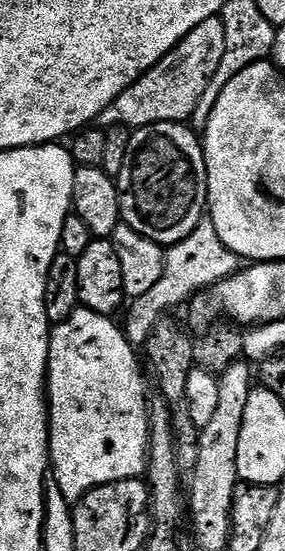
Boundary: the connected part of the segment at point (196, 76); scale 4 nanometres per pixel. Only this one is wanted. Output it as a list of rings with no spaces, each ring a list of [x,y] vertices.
[[[220,17],[208,18],[199,24],[174,48],[163,56],[135,84],[127,87],[110,106],[102,112],[100,121],[105,124],[116,124],[136,128],[150,126],[160,122],[190,121],[196,110],[202,109],[201,101],[215,76],[219,64],[223,64],[223,52],[227,48],[225,25]]]

